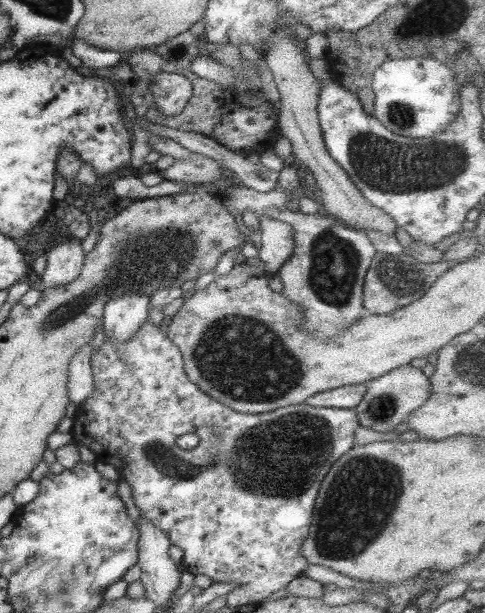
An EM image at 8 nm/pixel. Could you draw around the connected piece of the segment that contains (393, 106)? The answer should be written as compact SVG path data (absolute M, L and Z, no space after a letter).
M403 58L403 60L388 60L372 74L373 112L371 117L377 119L385 129L402 137L412 139L429 138L433 133L447 129L447 125L459 113L461 105L460 89L449 68L442 62L435 62L433 58Z

